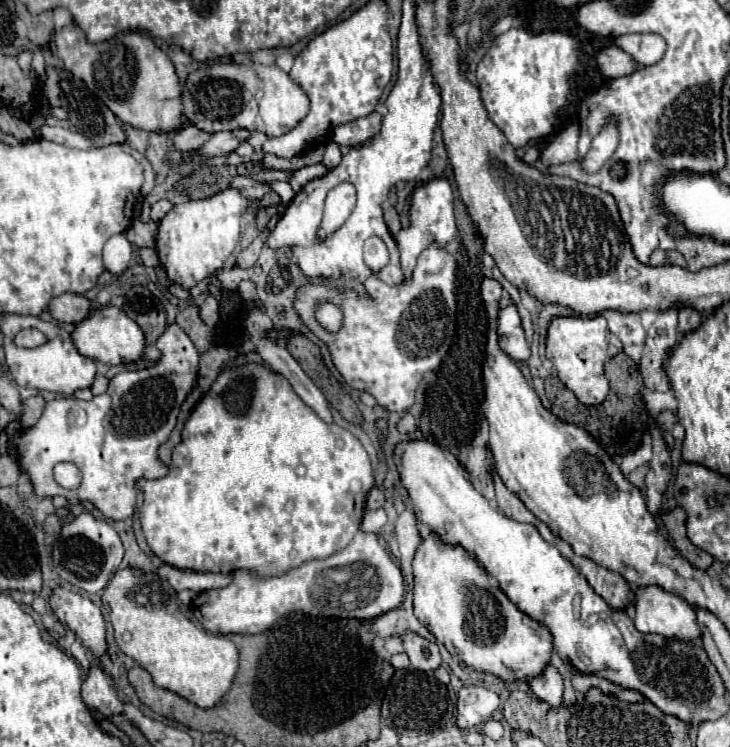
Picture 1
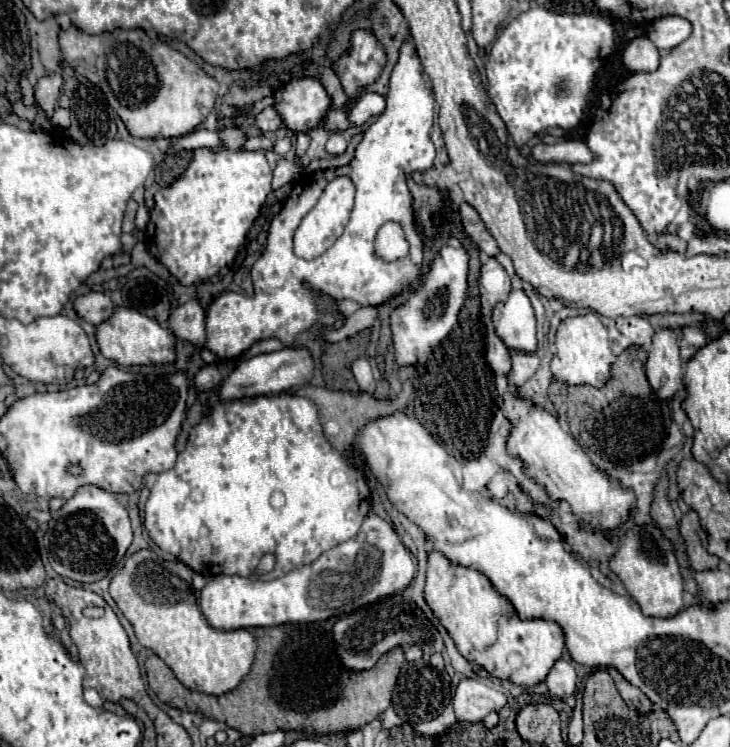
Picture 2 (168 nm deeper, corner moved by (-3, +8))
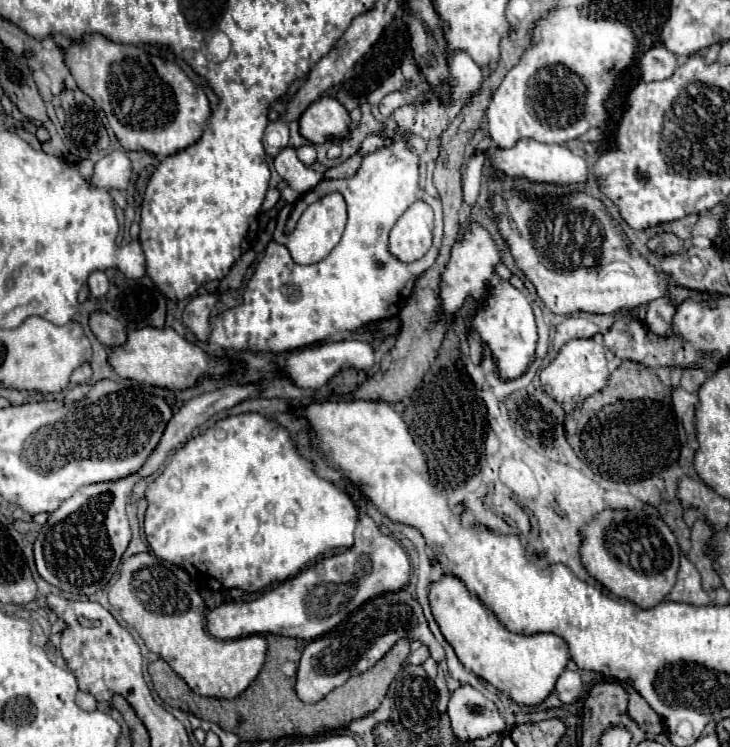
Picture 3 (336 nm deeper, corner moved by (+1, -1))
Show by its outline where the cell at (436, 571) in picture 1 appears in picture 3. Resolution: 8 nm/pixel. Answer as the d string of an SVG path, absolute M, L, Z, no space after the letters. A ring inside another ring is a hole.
M442 577L430 587L430 607L442 635L454 647L466 669L494 685L518 705L538 705L554 691L556 679L566 669L568 645L554 633L516 635L508 631L482 601L456 577Z

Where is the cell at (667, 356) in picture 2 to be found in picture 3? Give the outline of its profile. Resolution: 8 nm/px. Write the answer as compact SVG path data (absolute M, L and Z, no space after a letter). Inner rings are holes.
M660 297L660 299L652 301L648 305L648 315L646 315L648 327L658 335L670 335L674 311L676 311L676 307L674 307L674 303L670 303L668 297Z

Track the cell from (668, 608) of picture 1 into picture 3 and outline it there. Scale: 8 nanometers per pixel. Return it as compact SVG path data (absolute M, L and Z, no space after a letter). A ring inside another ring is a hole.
M604 509L602 513L598 513L598 517L592 517L586 525L582 525L580 535L582 535L582 543L580 543L582 565L598 583L602 583L616 597L630 599L638 607L648 609L664 601L664 597L674 587L680 547L676 535L660 517L650 513L640 513L638 509Z

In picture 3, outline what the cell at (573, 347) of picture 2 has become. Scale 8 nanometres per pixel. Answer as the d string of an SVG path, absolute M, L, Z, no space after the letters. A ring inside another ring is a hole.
M574 339L560 349L556 359L552 359L546 369L542 369L540 385L560 405L574 407L584 403L590 395L604 389L608 383L608 377L610 377L610 371L606 367L604 347L592 339Z

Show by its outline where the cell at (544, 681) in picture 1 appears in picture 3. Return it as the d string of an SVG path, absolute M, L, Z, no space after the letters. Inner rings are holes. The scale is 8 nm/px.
M566 669L556 683L556 695L562 703L574 703L582 691L582 685L584 683L582 683L580 673Z

